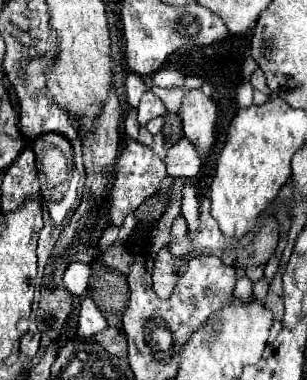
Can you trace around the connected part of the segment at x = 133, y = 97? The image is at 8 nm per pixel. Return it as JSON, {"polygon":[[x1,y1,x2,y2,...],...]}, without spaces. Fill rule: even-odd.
{"polygon":[[130,73,130,75,126,77,126,97,128,97,128,103,130,103,132,107,138,107,138,101,140,101,140,97,142,97,142,93,144,93,146,89,148,89,148,87,146,87,146,83,144,83,144,79,142,79,140,75]]}

